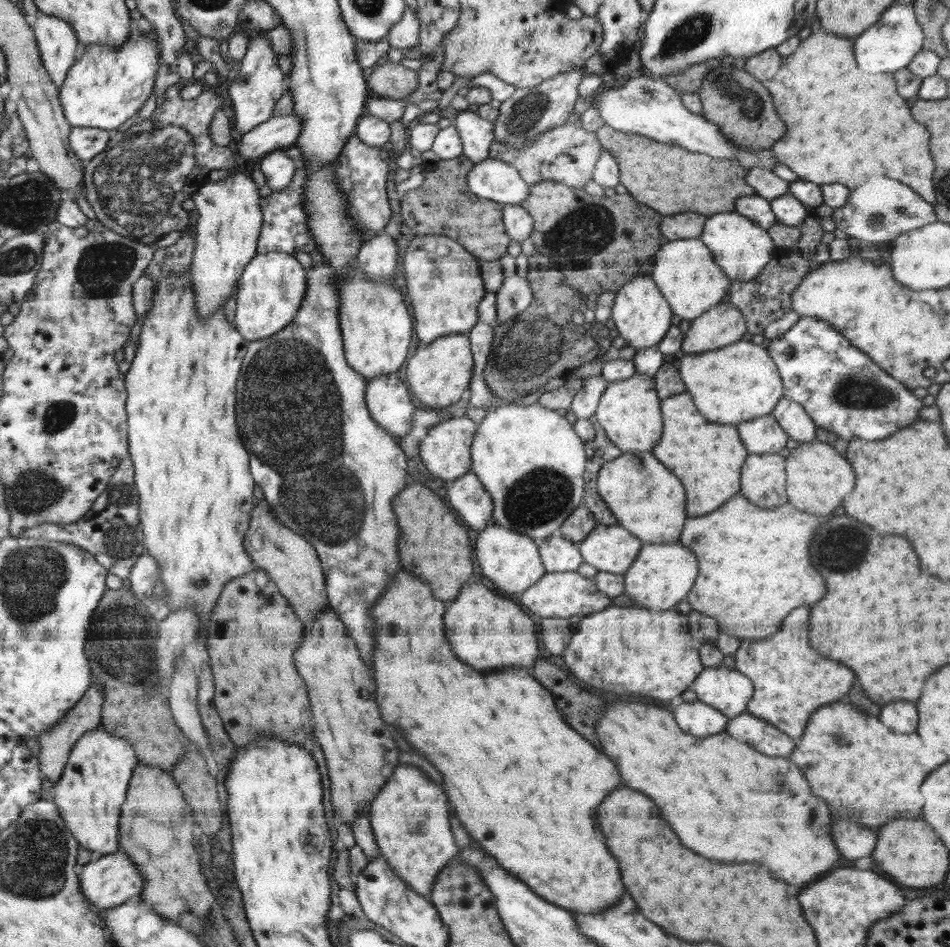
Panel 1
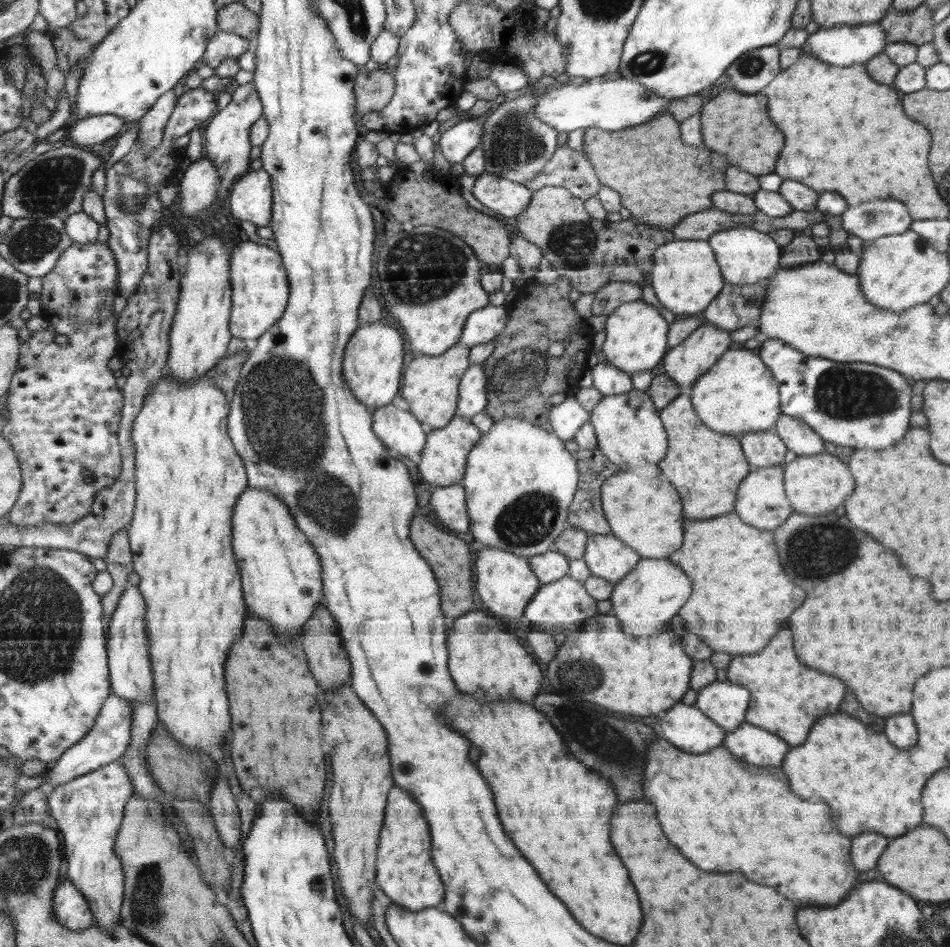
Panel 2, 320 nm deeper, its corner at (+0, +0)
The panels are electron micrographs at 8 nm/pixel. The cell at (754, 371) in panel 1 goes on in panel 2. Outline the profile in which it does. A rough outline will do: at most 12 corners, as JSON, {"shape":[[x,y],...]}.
{"shape":[[728,349],[687,391],[736,437],[773,429],[779,382],[755,350]]}

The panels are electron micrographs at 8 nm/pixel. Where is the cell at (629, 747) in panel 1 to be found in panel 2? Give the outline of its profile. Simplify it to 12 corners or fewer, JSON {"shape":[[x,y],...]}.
{"shape":[[658,734],[644,794],[698,868],[786,886],[856,886],[850,838],[780,768]]}

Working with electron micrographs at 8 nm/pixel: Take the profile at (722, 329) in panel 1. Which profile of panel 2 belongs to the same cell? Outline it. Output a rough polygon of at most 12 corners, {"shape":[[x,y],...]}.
{"shape":[[706,320],[667,351],[659,370],[687,393],[729,349]]}

